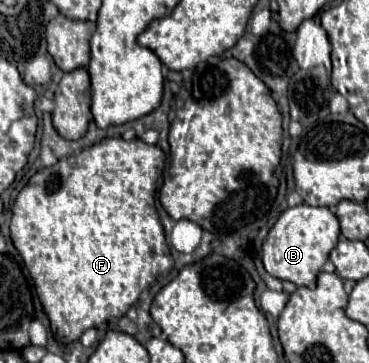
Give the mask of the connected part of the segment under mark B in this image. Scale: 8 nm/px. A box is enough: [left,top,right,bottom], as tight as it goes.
[262,204,340,288]

